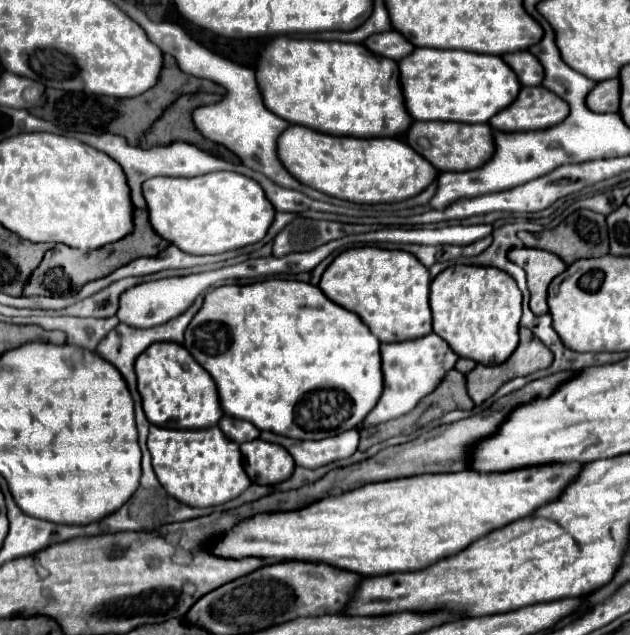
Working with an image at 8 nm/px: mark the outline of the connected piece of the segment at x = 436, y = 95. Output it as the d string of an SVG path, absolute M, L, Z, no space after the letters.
M416 48L410 56L398 60L398 68L402 72L406 110L414 120L444 118L466 124L488 122L502 108L510 106L520 90L520 82L512 68L508 68L500 56L490 54Z

